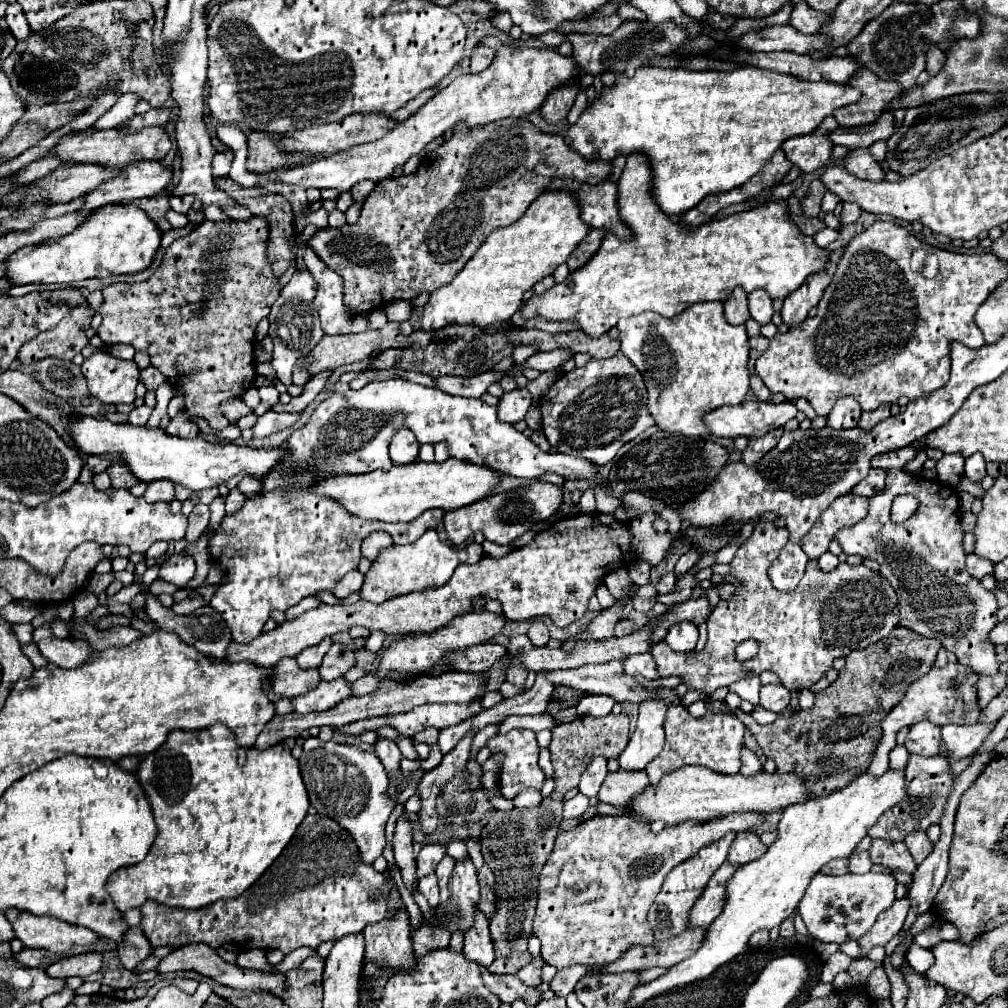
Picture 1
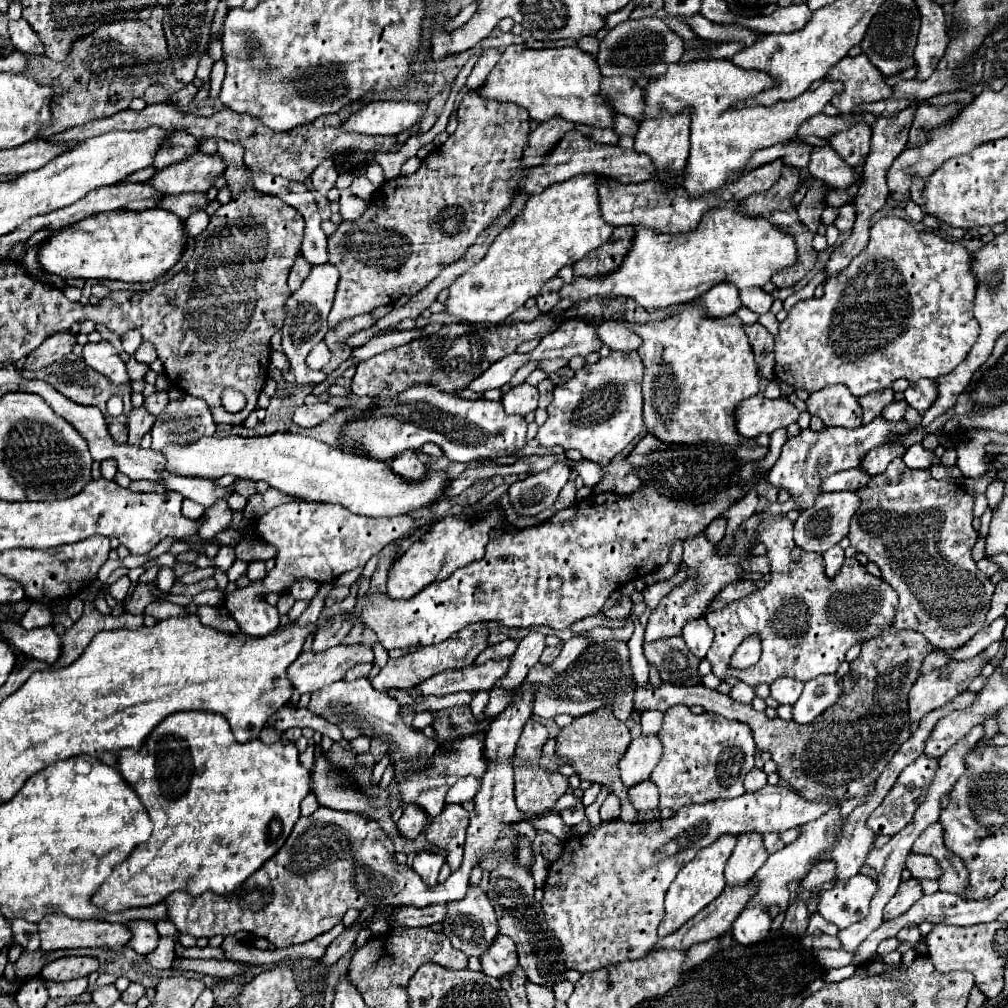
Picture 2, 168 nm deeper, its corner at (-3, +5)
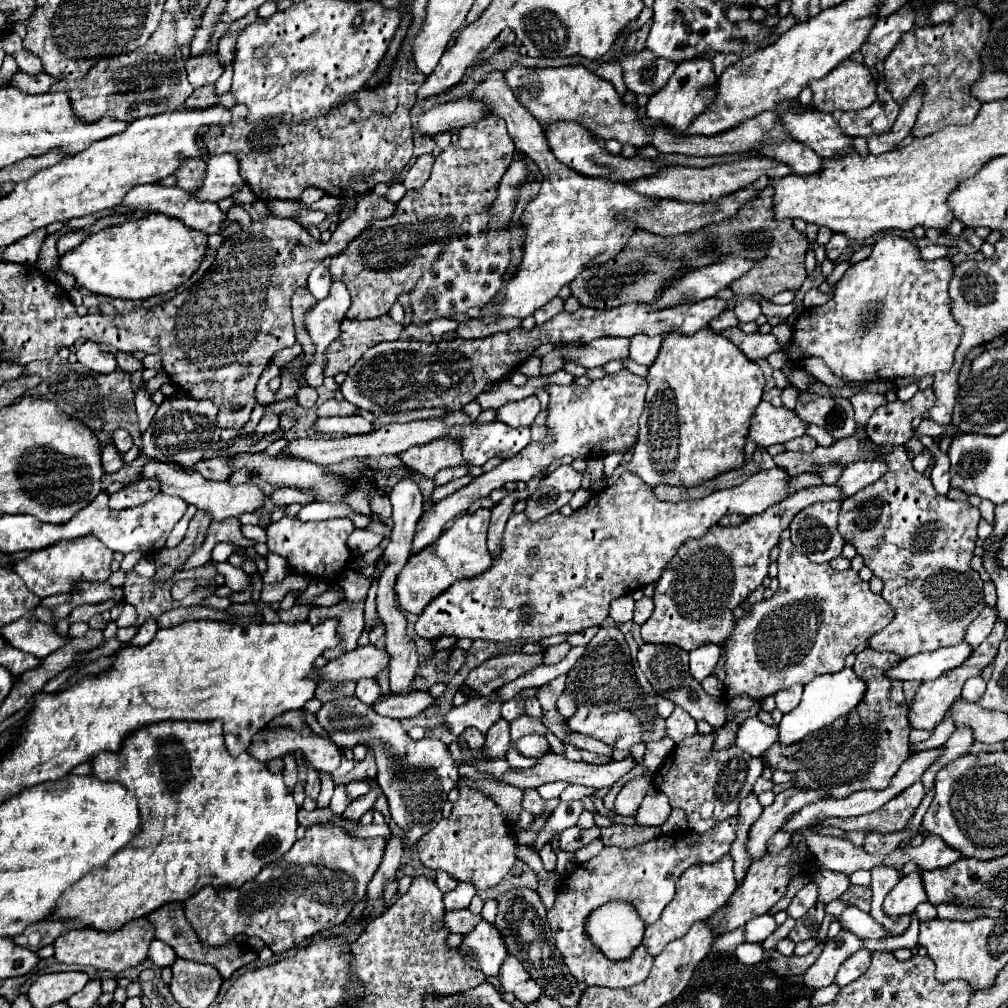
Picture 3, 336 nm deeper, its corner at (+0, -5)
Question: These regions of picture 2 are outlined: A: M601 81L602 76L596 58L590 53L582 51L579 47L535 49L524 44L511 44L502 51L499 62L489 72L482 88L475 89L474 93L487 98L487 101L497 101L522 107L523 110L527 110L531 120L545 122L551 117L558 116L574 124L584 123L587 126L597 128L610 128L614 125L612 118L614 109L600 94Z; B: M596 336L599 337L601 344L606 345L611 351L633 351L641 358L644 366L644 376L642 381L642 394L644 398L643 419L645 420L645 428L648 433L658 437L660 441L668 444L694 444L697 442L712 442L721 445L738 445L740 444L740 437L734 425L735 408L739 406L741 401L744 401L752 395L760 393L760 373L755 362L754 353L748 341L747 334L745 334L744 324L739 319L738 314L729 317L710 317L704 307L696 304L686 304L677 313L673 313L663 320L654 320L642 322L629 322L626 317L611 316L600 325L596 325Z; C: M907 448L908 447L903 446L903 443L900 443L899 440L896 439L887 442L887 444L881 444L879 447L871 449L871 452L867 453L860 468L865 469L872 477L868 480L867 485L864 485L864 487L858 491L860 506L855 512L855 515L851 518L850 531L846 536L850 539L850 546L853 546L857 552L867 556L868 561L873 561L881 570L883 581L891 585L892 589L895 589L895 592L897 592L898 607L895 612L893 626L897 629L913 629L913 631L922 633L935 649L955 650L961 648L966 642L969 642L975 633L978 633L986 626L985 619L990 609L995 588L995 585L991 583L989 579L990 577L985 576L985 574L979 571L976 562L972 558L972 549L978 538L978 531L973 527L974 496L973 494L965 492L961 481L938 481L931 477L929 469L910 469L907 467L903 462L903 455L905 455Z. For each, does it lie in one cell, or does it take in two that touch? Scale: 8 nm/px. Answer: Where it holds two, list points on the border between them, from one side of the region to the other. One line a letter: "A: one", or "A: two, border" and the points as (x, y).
A: one
B: two, border (609, 319), (625, 325), (638, 335), (639, 345), (637, 349)
C: two, border (902, 458), (895, 458), (882, 472), (872, 475)

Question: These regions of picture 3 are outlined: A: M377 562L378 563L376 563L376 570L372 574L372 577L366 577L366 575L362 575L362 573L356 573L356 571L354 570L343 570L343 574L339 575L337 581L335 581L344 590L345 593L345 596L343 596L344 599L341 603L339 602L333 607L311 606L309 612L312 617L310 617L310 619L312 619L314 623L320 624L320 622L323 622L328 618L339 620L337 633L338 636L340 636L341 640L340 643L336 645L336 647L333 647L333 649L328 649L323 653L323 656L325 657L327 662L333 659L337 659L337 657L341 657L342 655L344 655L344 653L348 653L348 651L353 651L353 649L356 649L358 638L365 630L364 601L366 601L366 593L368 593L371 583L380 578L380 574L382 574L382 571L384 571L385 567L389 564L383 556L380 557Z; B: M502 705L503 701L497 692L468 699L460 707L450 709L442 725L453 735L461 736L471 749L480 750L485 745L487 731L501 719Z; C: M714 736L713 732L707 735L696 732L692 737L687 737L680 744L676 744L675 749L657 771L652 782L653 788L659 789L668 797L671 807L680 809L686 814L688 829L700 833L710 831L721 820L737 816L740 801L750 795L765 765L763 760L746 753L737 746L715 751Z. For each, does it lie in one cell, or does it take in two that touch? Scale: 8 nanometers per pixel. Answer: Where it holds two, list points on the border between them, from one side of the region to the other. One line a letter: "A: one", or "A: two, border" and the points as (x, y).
A: one
B: two, border (461, 735), (468, 726), (474, 726), (484, 736)
C: one

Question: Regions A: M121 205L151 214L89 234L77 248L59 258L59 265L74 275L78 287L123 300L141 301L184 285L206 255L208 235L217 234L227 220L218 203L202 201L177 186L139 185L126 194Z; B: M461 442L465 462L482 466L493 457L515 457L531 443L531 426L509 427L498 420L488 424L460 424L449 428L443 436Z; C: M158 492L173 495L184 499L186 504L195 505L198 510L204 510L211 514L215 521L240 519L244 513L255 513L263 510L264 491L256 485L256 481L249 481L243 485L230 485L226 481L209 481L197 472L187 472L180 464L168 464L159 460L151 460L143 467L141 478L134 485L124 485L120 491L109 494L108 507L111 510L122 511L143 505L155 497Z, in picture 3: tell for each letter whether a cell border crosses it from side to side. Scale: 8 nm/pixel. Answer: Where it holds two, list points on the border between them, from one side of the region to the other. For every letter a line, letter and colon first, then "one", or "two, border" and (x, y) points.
A: two, border (151, 213), (160, 212), (171, 215), (178, 218), (186, 226), (202, 231), (207, 235)
B: one
C: two, border (141, 478), (153, 477), (159, 483), (161, 491)

